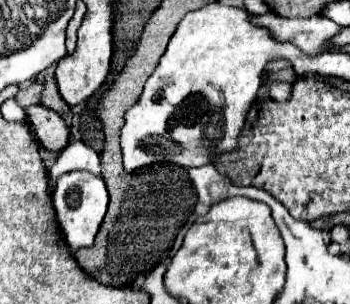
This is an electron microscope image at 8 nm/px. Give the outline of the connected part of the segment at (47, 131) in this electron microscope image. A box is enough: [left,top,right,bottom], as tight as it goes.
[27,104,69,154]

